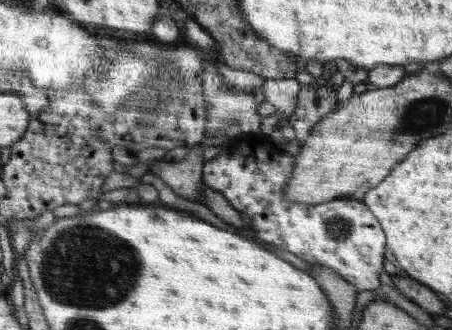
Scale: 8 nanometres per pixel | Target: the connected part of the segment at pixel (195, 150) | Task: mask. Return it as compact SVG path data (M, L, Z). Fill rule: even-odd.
M196 144L190 147L189 153L184 159L178 161L177 164L167 164L167 162L159 162L153 166L153 174L159 176L168 188L173 190L175 194L179 194L195 203L201 203L204 200L202 194L202 168L203 151L205 147L200 147L201 144Z

